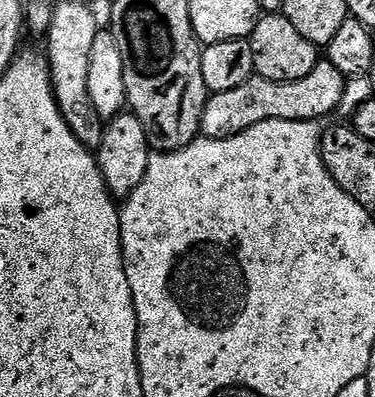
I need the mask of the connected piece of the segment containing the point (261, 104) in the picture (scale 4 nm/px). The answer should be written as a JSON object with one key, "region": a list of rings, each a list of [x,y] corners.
{"region":[[[320,59],[317,67],[305,75],[305,79],[297,79],[293,83],[273,83],[269,79],[250,77],[241,87],[233,87],[233,91],[221,91],[208,96],[199,132],[206,140],[229,139],[233,135],[241,135],[249,127],[257,127],[257,123],[266,121],[318,121],[322,122],[332,112],[338,110],[341,99],[345,95],[345,87],[349,78],[341,75],[333,63]]]}

